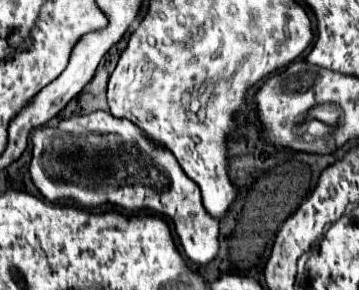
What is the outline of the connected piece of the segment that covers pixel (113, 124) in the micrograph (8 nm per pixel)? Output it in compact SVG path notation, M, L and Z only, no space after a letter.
M94 111L90 115L78 115L60 121L56 129L40 127L32 133L32 163L30 177L36 189L50 203L58 201L74 201L84 209L96 209L102 205L122 207L126 211L138 213L148 211L160 217L166 217L174 223L174 231L178 235L180 247L184 255L196 265L208 265L218 253L218 221L214 221L200 199L198 185L182 173L182 167L166 153L166 149L154 149L146 137L138 133L138 127L128 119L116 119L108 111Z

